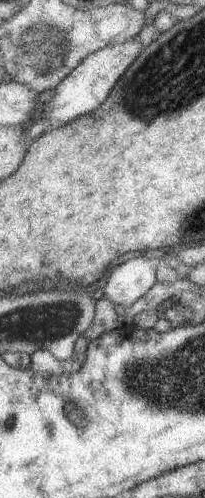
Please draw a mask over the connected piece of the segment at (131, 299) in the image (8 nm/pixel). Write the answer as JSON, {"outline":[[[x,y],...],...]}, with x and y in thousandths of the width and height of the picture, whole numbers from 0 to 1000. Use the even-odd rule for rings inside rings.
{"outline":[[[702,512],[639,516],[532,552],[512,576],[517,598],[551,610],[629,618],[717,590],[761,566],[761,540]]]}

